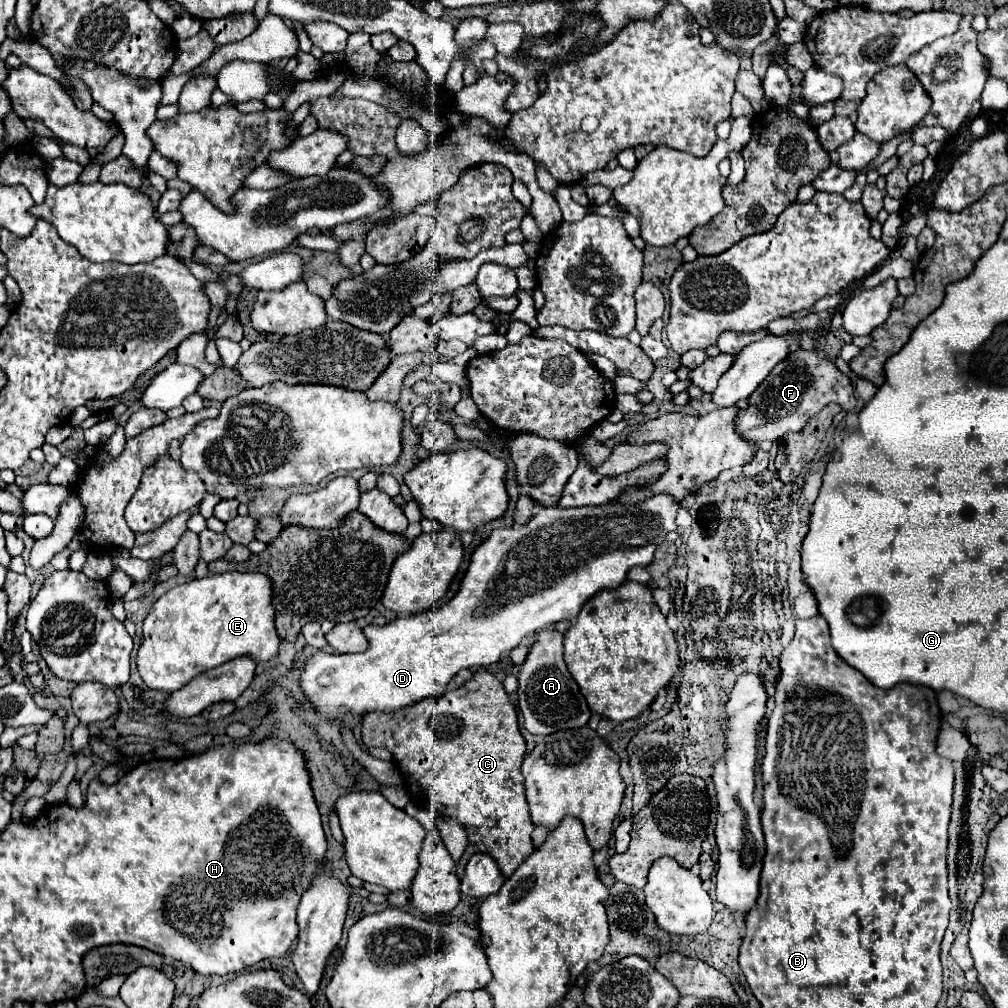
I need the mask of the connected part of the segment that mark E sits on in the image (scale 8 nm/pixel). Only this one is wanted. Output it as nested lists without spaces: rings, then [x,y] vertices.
[[[226,571],[176,585],[154,603],[150,615],[144,621],[142,645],[136,657],[138,673],[150,689],[172,693],[186,685],[192,677],[236,657],[250,655],[256,663],[266,663],[278,655],[282,643],[274,627],[274,617],[276,611],[272,609],[272,583],[268,581],[268,575],[262,573]]]

